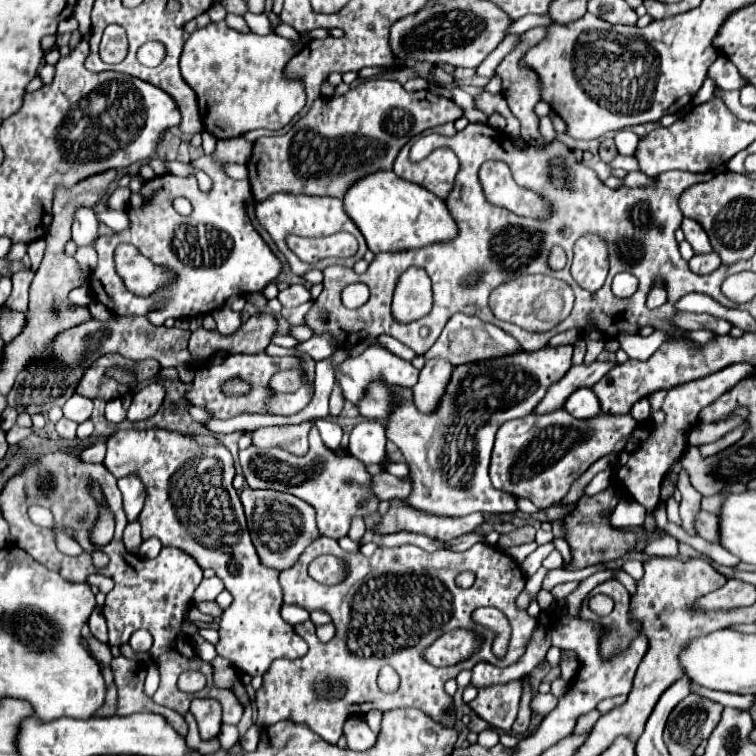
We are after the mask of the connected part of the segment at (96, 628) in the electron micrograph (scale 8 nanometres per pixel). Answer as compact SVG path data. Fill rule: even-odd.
M96 607L96 609L92 611L88 625L90 625L90 631L92 631L92 635L94 635L96 639L100 639L100 641L104 641L104 643L108 641L108 635L106 635L106 619L104 619L104 615L102 615L102 607Z

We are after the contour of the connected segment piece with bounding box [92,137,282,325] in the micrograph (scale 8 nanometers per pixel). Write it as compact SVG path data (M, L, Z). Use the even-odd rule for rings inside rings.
M244 137L222 139L216 143L214 153L202 155L192 161L194 167L208 173L212 179L212 191L204 193L198 189L198 181L194 175L176 177L176 175L160 175L152 181L144 183L140 193L132 193L130 207L126 209L130 215L130 229L122 233L114 233L110 237L98 237L94 249L98 251L98 267L92 273L92 283L100 285L110 301L110 309L116 315L144 315L152 325L162 325L168 317L196 317L206 315L222 307L232 295L248 295L254 291L262 291L268 283L276 281L282 273L282 261L272 253L268 243L260 237L260 233L252 227L248 217L248 199L252 197L252 189L248 181L236 181L226 175L226 163L246 165L252 155L252 143ZM174 197L190 199L194 211L190 217L180 217L172 201ZM132 243L146 255L150 261L158 265L166 265L176 271L178 279L174 285L162 289L162 293L150 299L142 299L126 291L124 283L114 271L114 245ZM156 301L166 303L160 309L152 305Z

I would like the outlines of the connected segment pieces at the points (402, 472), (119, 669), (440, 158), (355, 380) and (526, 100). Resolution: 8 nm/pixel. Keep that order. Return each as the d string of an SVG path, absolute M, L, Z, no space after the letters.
M378 421L358 423L350 433L348 451L364 465L384 465L384 469L396 477L408 475L408 465L400 461L390 461L386 455L386 429Z
M116 657L112 659L112 671L114 671L114 681L118 687L118 715L132 715L138 711L150 711L164 715L166 721L180 733L188 733L188 725L180 713L174 709L156 705L150 697L144 695L144 677L146 677L146 667L142 663L130 661L126 657Z
M410 143L398 153L394 161L394 173L402 179L408 179L426 187L440 199L446 199L454 189L454 181L460 169L460 163L454 151L450 147L440 147L420 163L410 163L408 151L410 151Z
M368 347L360 357L348 357L336 371L336 379L340 381L342 385L342 391L344 391L344 397L346 401L358 405L364 395L366 395L366 389L372 381L380 381L380 383L388 383L390 387L406 387L406 389L412 389L418 381L418 375L420 371L410 363L410 361L404 361L392 353L388 353L386 349L382 347Z
M534 27L534 29L526 31L526 33L522 33L520 45L496 69L496 75L502 77L502 93L504 93L506 101L508 101L508 107L514 113L514 117L518 117L518 121L522 123L522 137L524 137L526 143L534 143L534 145L542 145L544 143L544 139L538 133L538 117L534 113L534 105L542 97L542 87L540 87L540 81L538 81L536 71L530 69L530 67L522 67L520 61L524 59L526 51L530 51L530 47L538 45L544 37L546 37L546 27Z

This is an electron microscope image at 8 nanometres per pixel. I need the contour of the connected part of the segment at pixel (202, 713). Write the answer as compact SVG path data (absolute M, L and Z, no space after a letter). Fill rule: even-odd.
M194 699L190 705L192 715L196 717L200 737L204 741L212 739L218 735L220 725L222 725L222 715L220 715L220 703L214 699Z

